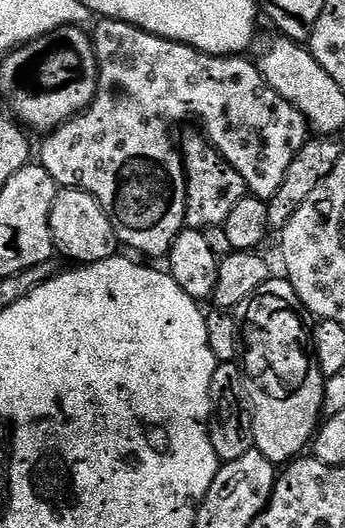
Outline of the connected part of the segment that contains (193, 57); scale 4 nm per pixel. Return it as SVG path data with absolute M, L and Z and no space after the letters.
M100 18L98 22L94 24L96 27L95 31L93 30L93 42L95 53L99 57L99 94L88 105L86 111L82 111L80 115L67 120L66 123L55 128L44 138L47 140L44 141L40 151L38 148L37 159L49 173L49 177L53 177L53 181L60 188L78 187L81 191L87 191L103 206L105 213L111 219L120 244L124 248L132 247L133 250L140 251L143 255L163 257L171 250L173 241L178 237L180 231L184 230L187 221L187 174L183 168L183 156L177 146L176 136L175 139L171 136L171 126L181 122L182 119L189 118L191 111L193 114L207 119L207 127L205 126L207 139L223 154L225 161L229 161L229 165L233 165L233 169L237 169L237 173L241 173L241 177L245 177L247 190L250 194L259 199L271 201L274 200L273 197L278 191L284 190L289 175L289 165L293 165L297 153L301 153L301 149L309 141L309 128L301 112L293 105L289 105L289 101L285 101L285 97L281 97L281 93L277 93L267 84L265 77L259 72L258 66L252 60L250 63L247 57L210 55L184 43L174 43L172 39L162 39L160 35L143 31L139 27L133 26L132 23L126 23L120 19Z

